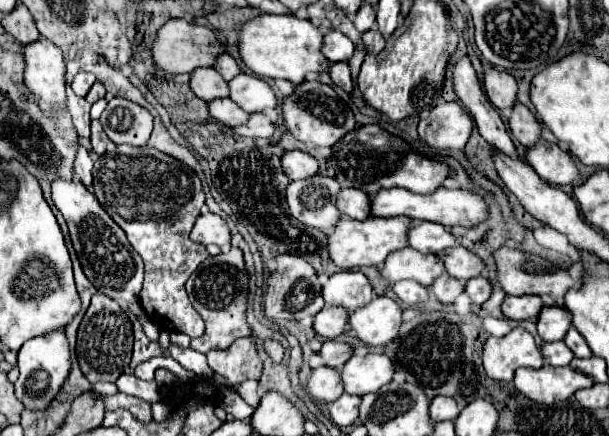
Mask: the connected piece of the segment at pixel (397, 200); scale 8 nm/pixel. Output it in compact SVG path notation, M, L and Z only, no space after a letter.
M383 188L381 192L369 196L373 216L407 216L411 220L437 222L441 226L475 226L487 218L487 206L481 196L465 190L437 188L431 194L413 194L403 188Z

